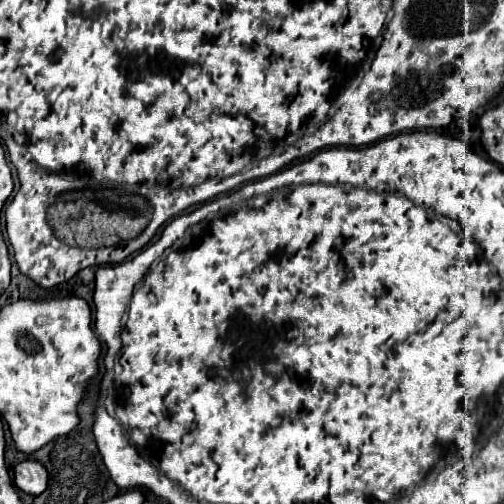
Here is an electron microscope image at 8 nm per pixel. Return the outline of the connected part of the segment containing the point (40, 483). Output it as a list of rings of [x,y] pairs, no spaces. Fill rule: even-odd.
[[[28,458],[28,460],[14,466],[14,484],[22,492],[38,496],[46,490],[46,484],[48,484],[46,468],[38,460]]]

